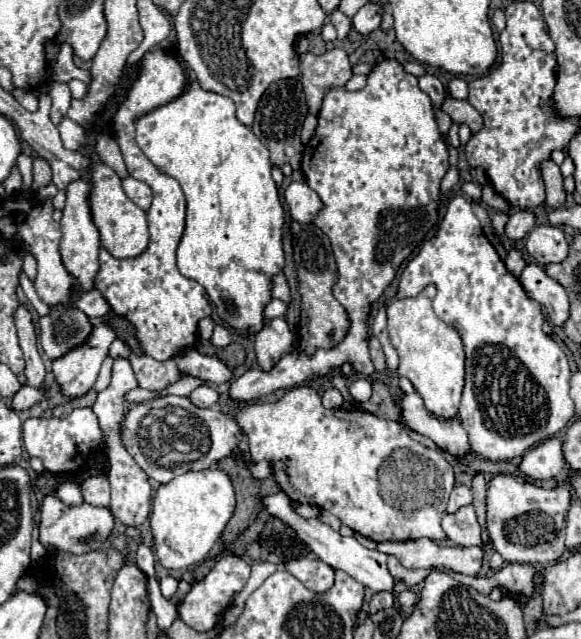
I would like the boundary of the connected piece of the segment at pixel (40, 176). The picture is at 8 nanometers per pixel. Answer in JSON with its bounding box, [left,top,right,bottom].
[33,159,51,193]

